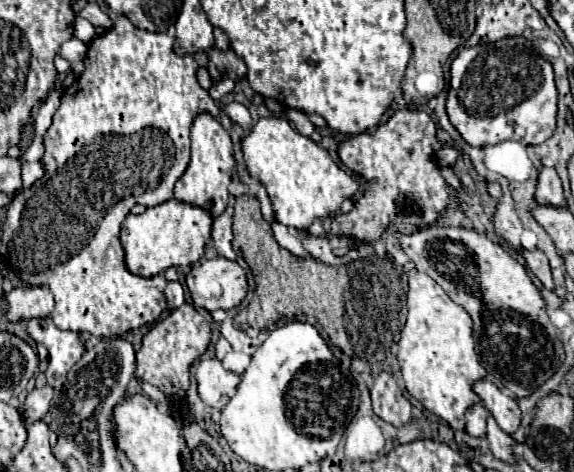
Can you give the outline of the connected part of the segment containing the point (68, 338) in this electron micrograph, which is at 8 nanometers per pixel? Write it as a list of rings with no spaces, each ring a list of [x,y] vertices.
[[[50,316],[28,320],[26,330],[34,342],[44,344],[50,352],[50,370],[46,370],[48,386],[54,390],[62,388],[68,370],[76,364],[76,360],[80,360],[86,350],[82,336],[78,332],[64,332],[56,328]]]

